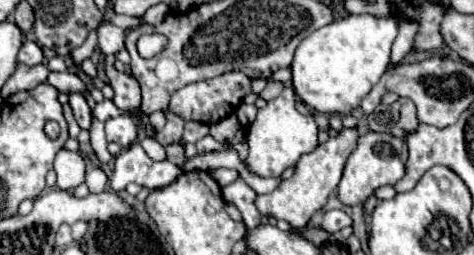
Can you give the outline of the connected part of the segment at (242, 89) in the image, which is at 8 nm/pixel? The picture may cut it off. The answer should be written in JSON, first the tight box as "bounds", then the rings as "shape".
{"bounds":[169,71,251,125],"shape":[[[231,71],[231,73],[223,73],[223,75],[207,79],[207,81],[199,81],[199,83],[181,87],[179,91],[173,93],[169,111],[179,115],[183,121],[199,121],[199,123],[209,125],[209,123],[217,123],[217,121],[225,119],[227,115],[231,115],[233,109],[249,93],[251,93],[251,77],[245,75],[243,71]]]}

